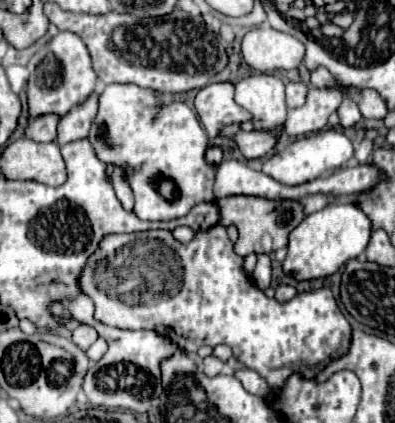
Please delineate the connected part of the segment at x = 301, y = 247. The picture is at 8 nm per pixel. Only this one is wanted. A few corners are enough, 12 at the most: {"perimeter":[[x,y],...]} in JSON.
{"perimeter":[[301,202],[285,274],[325,278],[367,248],[373,228],[357,204]]}

